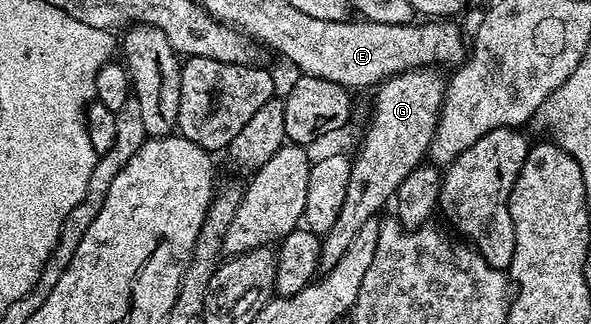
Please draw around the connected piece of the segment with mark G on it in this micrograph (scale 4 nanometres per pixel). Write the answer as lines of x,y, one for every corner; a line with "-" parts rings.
436,67
426,69
411,69
405,73
394,75
388,81
380,82
376,93
376,106
372,109
372,122
364,133
364,142
360,145
356,157
351,158
352,170
350,171
350,183
346,183
346,200
342,203
342,211
338,211
338,219
334,227
330,227
328,233
323,234
320,242
320,268
327,271
332,269
342,255
350,247
350,242
366,222
377,216
376,212
384,204
395,198
398,187
410,171
414,171
428,156
428,148
434,139
436,124
440,118
440,108
444,103
444,92
446,90
446,77

